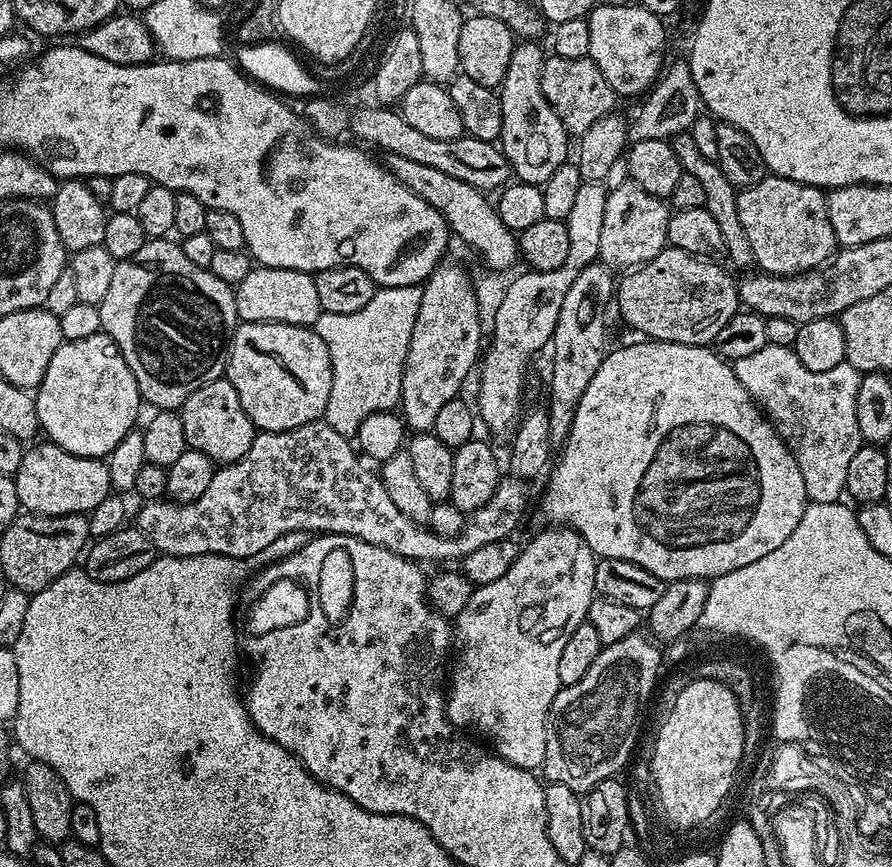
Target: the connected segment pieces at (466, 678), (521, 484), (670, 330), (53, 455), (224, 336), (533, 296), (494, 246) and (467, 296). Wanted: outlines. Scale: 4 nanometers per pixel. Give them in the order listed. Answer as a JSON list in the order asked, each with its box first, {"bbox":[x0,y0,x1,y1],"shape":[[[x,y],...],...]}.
[{"bbox":[446,526,597,770],"shape":[[[548,526],[545,532],[540,532],[528,545],[521,547],[516,554],[516,560],[495,582],[481,584],[473,587],[472,597],[466,602],[462,611],[454,617],[454,640],[460,644],[460,653],[455,653],[454,663],[450,668],[450,683],[446,688],[446,711],[448,721],[453,728],[463,730],[468,734],[481,732],[485,736],[483,739],[490,745],[491,751],[497,756],[501,756],[507,764],[514,765],[515,768],[526,768],[529,770],[543,769],[546,758],[546,726],[548,725],[548,711],[554,702],[554,698],[561,690],[561,682],[558,678],[558,661],[562,655],[562,649],[566,646],[566,641],[570,639],[570,634],[578,630],[580,624],[588,619],[590,602],[596,596],[594,586],[594,570],[596,569],[597,555],[586,546],[586,542],[579,536],[573,528],[567,526]]]},{"bbox":[134,418,529,562],"shape":[[[323,418],[310,422],[306,426],[298,426],[294,430],[282,430],[281,432],[257,431],[254,442],[250,446],[250,450],[246,450],[246,454],[242,454],[242,458],[238,458],[232,464],[217,467],[214,478],[210,478],[210,486],[206,486],[205,492],[202,493],[202,498],[191,500],[185,504],[177,504],[167,498],[141,503],[139,505],[141,507],[140,513],[137,514],[136,520],[134,516],[134,524],[135,527],[139,528],[142,534],[146,534],[146,538],[150,538],[150,542],[155,546],[157,553],[165,556],[218,554],[219,556],[232,556],[235,560],[248,560],[249,558],[253,558],[252,556],[259,557],[263,554],[266,550],[266,546],[270,546],[270,542],[274,542],[274,538],[282,538],[282,534],[290,534],[291,532],[303,532],[305,534],[353,536],[362,542],[370,542],[370,546],[382,546],[382,550],[390,550],[402,558],[417,562],[425,562],[424,560],[456,560],[456,562],[460,562],[463,561],[466,554],[470,554],[474,550],[479,550],[482,546],[487,546],[489,542],[509,539],[509,537],[513,535],[512,531],[519,526],[520,519],[524,516],[524,507],[528,504],[529,485],[525,483],[525,481],[513,478],[501,479],[500,484],[494,490],[494,495],[490,497],[490,502],[486,502],[486,506],[482,506],[478,510],[467,513],[460,533],[450,538],[442,538],[438,534],[434,534],[431,528],[421,526],[417,524],[415,520],[410,519],[406,514],[402,514],[402,510],[398,510],[398,506],[394,506],[394,501],[390,499],[390,494],[386,494],[386,486],[382,486],[379,475],[377,475],[373,469],[371,472],[367,466],[369,467],[358,455],[357,449],[350,443],[349,437],[338,434],[338,430],[334,430],[334,426],[327,424]]]},{"bbox":[614,246,742,346],"shape":[[[671,246],[663,248],[662,251],[660,251],[660,253],[658,253],[658,255],[655,256],[650,262],[646,262],[645,264],[641,264],[631,270],[625,271],[623,275],[621,275],[624,276],[621,278],[621,280],[619,277],[618,283],[614,288],[615,307],[620,307],[621,318],[624,319],[634,331],[641,332],[639,334],[641,337],[647,338],[649,340],[661,340],[662,342],[678,342],[679,344],[703,344],[705,346],[711,345],[716,339],[718,330],[722,330],[722,326],[726,326],[726,322],[730,322],[730,318],[734,318],[734,314],[741,311],[742,308],[740,302],[740,290],[737,281],[734,279],[734,276],[732,280],[731,274],[733,275],[733,273],[729,271],[727,267],[725,268],[726,269],[720,265],[720,262],[717,262],[712,258],[692,256],[688,252],[683,252],[682,250],[678,250],[677,248]]]},{"bbox":[14,443,113,516],"shape":[[[43,443],[25,447],[22,466],[18,466],[14,477],[20,508],[25,513],[34,516],[82,516],[92,512],[94,506],[113,491],[110,470],[103,459],[70,454],[54,443]]]},{"bbox":[98,238,236,410],"shape":[[[149,238],[138,254],[117,260],[106,298],[98,305],[102,331],[116,343],[138,382],[145,405],[176,410],[206,382],[225,375],[228,341],[236,330],[236,293],[213,272],[194,266],[179,243]]]},{"bbox":[474,182,609,433],"shape":[[[587,182],[582,186],[582,190],[578,190],[578,195],[574,197],[574,203],[570,205],[570,214],[567,218],[568,233],[570,234],[570,250],[566,253],[566,262],[562,262],[562,266],[558,266],[558,270],[546,270],[545,272],[525,271],[525,276],[520,280],[520,296],[516,296],[516,288],[512,284],[508,284],[504,288],[504,293],[500,296],[500,301],[496,304],[496,317],[492,320],[492,345],[487,345],[486,351],[482,356],[482,363],[478,368],[478,376],[480,372],[480,393],[474,399],[475,407],[478,409],[478,420],[481,425],[484,424],[492,432],[507,432],[511,433],[517,427],[518,421],[522,416],[520,410],[520,395],[524,392],[524,375],[528,372],[528,362],[531,360],[535,352],[540,352],[549,347],[552,335],[554,334],[554,326],[558,326],[558,310],[562,310],[562,298],[566,298],[566,290],[570,290],[570,285],[573,284],[574,278],[578,278],[578,274],[590,264],[597,263],[600,260],[600,251],[602,250],[602,218],[606,214],[606,198],[608,197],[609,189],[603,183],[589,184]]]},{"bbox":[386,155,520,272],"shape":[[[389,155],[386,160],[387,171],[391,172],[402,186],[406,186],[418,198],[430,202],[434,210],[442,214],[448,223],[448,231],[464,244],[469,244],[480,255],[480,260],[488,268],[496,272],[504,272],[520,256],[517,233],[509,230],[506,222],[498,218],[493,201],[474,185],[468,185],[458,178],[451,177],[445,171],[436,170],[425,163],[414,162],[413,159]]]},{"bbox":[398,258,481,433],"shape":[[[445,258],[422,285],[422,302],[418,302],[418,318],[408,339],[408,353],[405,358],[404,373],[401,376],[398,412],[413,433],[432,430],[434,418],[442,411],[442,406],[446,406],[446,402],[457,399],[461,395],[460,387],[467,382],[471,372],[473,375],[481,356],[480,304],[476,301],[472,280],[462,265],[455,264],[451,258]]]}]

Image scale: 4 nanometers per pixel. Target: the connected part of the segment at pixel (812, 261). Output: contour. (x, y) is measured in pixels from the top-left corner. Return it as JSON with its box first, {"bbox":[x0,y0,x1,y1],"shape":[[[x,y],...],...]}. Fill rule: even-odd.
{"bbox":[737,174,838,276],"shape":[[[771,174],[765,175],[762,182],[737,191],[738,219],[742,221],[742,230],[750,240],[750,250],[755,267],[767,272],[769,276],[797,276],[799,272],[809,272],[823,268],[838,251],[834,226],[830,226],[828,217],[828,198],[821,189],[812,184],[799,184],[790,178]]]}

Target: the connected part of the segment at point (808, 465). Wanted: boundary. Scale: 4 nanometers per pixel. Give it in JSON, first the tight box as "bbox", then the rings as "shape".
{"bbox":[734,344,862,504],"shape":[[[769,344],[762,350],[749,354],[746,358],[734,361],[736,377],[752,399],[760,405],[765,416],[772,421],[784,445],[794,454],[798,466],[802,470],[802,482],[806,482],[806,494],[814,504],[837,502],[845,495],[846,473],[854,454],[862,447],[857,423],[857,397],[862,373],[847,362],[834,366],[834,370],[806,370],[802,362],[798,362],[798,354],[791,348]]]}

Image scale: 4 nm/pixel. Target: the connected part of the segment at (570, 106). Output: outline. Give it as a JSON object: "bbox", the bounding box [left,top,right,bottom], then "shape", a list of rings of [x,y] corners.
{"bbox":[540,54,618,138],"shape":[[[555,54],[549,55],[545,59],[544,69],[540,75],[540,85],[546,102],[550,102],[564,129],[576,138],[590,130],[590,126],[594,126],[598,118],[609,115],[615,109],[612,107],[618,103],[617,94],[610,86],[610,82],[602,78],[602,70],[598,70],[596,63],[587,56],[562,58]]]}

